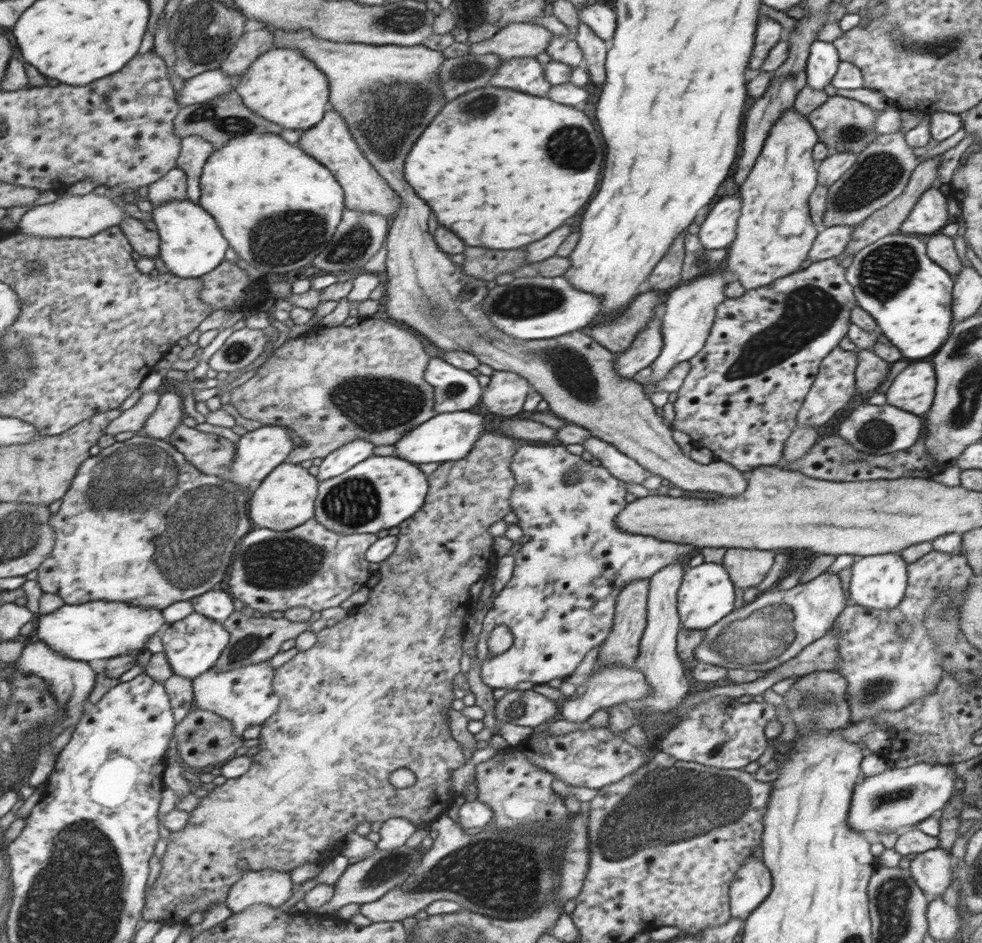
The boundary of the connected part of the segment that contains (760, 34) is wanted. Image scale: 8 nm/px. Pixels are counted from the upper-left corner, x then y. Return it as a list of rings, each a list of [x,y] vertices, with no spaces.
[[[762,15],[757,20],[757,32],[755,32],[753,49],[749,55],[749,69],[759,70],[764,65],[768,53],[776,47],[779,38],[781,38],[781,26],[767,15]]]

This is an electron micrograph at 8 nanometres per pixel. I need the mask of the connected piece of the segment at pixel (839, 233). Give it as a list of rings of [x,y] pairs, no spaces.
[[[837,225],[819,230],[817,238],[808,252],[809,260],[815,262],[820,258],[826,259],[837,256],[849,242],[854,227]]]

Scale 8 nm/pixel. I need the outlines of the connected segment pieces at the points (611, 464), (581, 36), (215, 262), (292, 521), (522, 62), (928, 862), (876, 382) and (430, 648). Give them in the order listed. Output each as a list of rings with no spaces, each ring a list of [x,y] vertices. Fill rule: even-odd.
[[[590,436],[582,444],[582,447],[585,452],[589,452],[593,458],[599,460],[617,480],[623,480],[626,483],[641,484],[649,475],[637,462],[621,454],[613,445],[607,444],[594,436]]]
[[[581,21],[577,23],[574,40],[581,50],[585,70],[589,72],[589,82],[603,84],[605,82],[604,64],[608,43],[597,39],[593,31]]]
[[[191,199],[174,200],[153,208],[152,220],[160,233],[161,259],[167,269],[181,278],[209,275],[225,262],[230,244],[213,213]]]
[[[283,463],[253,492],[249,502],[250,518],[256,528],[289,531],[316,517],[320,481],[298,464]]]
[[[533,57],[501,59],[500,67],[488,85],[543,97],[550,89],[543,76],[543,65]]]
[[[937,847],[916,854],[910,860],[908,871],[919,890],[925,896],[935,898],[954,883],[951,879],[951,867],[947,851]]]
[[[855,350],[854,388],[857,394],[868,395],[885,380],[891,363],[877,357],[872,350]]]
[[[497,431],[486,432],[476,441],[475,446],[463,460],[453,460],[449,463],[438,463],[437,470],[429,474],[429,504],[413,516],[413,520],[405,520],[400,523],[399,533],[396,536],[396,546],[393,553],[379,563],[379,582],[369,591],[367,602],[350,611],[348,616],[337,622],[332,627],[321,629],[317,634],[316,643],[307,651],[299,652],[298,656],[276,670],[275,691],[280,696],[281,704],[278,711],[267,723],[261,726],[258,739],[259,751],[253,756],[252,768],[244,776],[235,779],[226,779],[221,786],[214,788],[202,798],[199,804],[190,812],[191,818],[187,828],[179,832],[170,833],[167,841],[167,849],[161,860],[159,876],[153,883],[146,905],[144,908],[144,920],[158,921],[161,924],[185,924],[185,920],[191,912],[205,914],[217,905],[227,904],[228,894],[231,887],[239,882],[249,871],[261,871],[269,868],[280,869],[283,872],[291,872],[307,862],[318,862],[325,866],[336,855],[338,847],[343,847],[346,836],[357,828],[361,822],[369,822],[374,826],[394,816],[400,816],[408,820],[413,826],[421,827],[423,822],[431,822],[435,814],[427,812],[433,804],[443,804],[455,796],[451,790],[451,774],[459,766],[463,766],[463,750],[449,736],[448,710],[453,702],[451,692],[451,678],[459,672],[459,656],[461,648],[455,648],[459,634],[463,634],[465,618],[469,614],[469,586],[477,582],[491,566],[493,560],[493,538],[489,532],[485,532],[493,522],[503,518],[503,514],[509,512],[509,494],[515,486],[515,474],[511,471],[512,456],[520,446],[520,440],[509,437]],[[396,768],[409,768],[415,776],[414,785],[411,788],[397,789],[393,787],[387,778]],[[391,799],[397,799],[397,805],[389,804]],[[237,860],[246,860],[247,870],[237,867]]]

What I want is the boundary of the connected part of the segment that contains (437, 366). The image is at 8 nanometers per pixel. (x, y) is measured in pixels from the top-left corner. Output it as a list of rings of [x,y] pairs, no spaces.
[[[441,358],[429,360],[429,372],[425,380],[434,388],[433,399],[436,414],[468,411],[479,404],[481,387],[465,369],[457,368]]]

